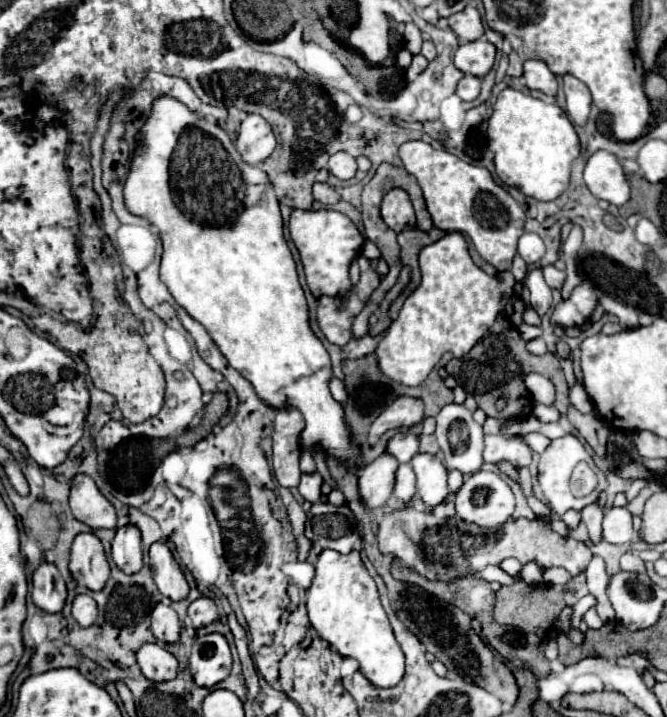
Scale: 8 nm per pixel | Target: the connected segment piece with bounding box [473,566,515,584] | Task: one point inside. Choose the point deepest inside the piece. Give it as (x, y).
(491, 573)

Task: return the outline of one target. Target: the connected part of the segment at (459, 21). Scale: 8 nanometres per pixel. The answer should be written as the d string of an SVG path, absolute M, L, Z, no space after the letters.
M467 6L465 10L461 10L459 14L451 14L451 18L447 18L451 30L459 36L461 42L467 40L477 40L483 36L483 22L481 22L481 14L475 6Z

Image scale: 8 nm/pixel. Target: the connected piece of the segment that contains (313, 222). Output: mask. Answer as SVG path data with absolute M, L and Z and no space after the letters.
M293 210L289 230L313 296L343 296L351 290L353 284L349 280L349 266L353 258L359 256L365 238L345 214L335 210Z

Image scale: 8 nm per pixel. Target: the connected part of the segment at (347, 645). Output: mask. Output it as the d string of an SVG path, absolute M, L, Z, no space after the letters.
M323 550L319 554L313 584L307 590L307 612L317 634L339 654L359 660L359 670L373 682L373 686L399 684L405 670L405 658L381 606L377 586L369 576L359 550L349 554Z

